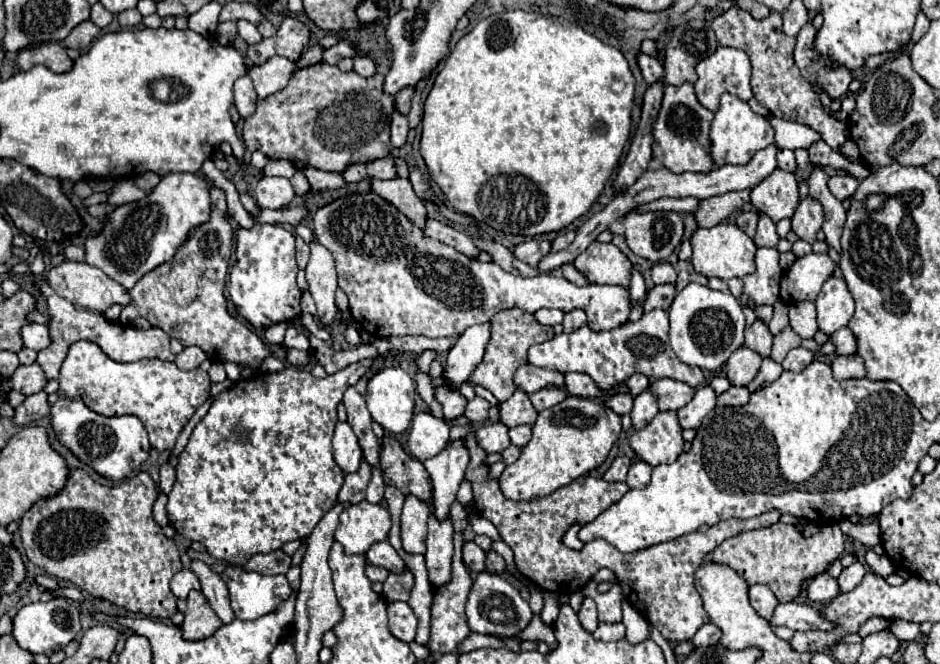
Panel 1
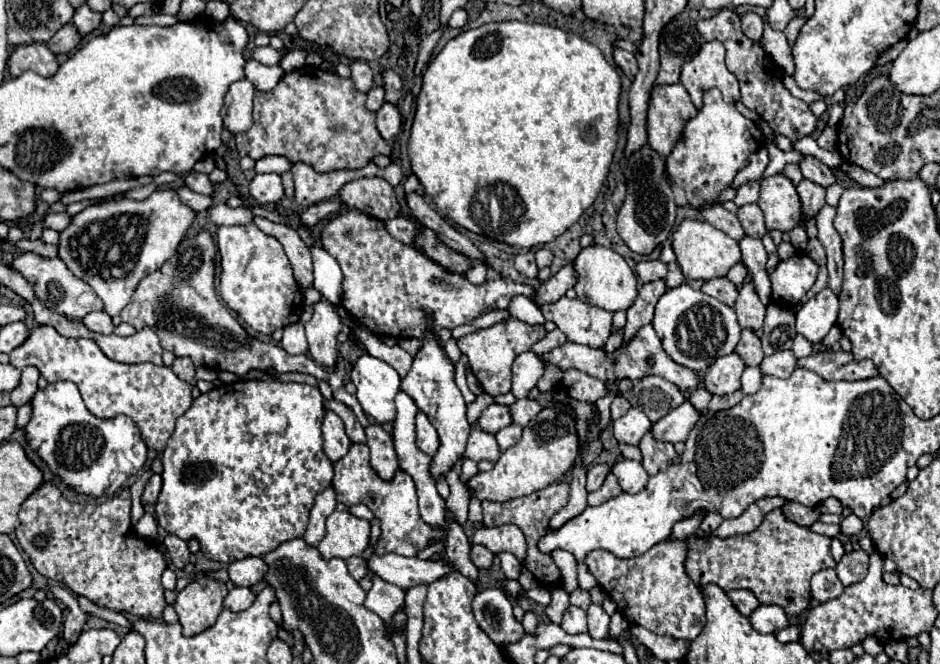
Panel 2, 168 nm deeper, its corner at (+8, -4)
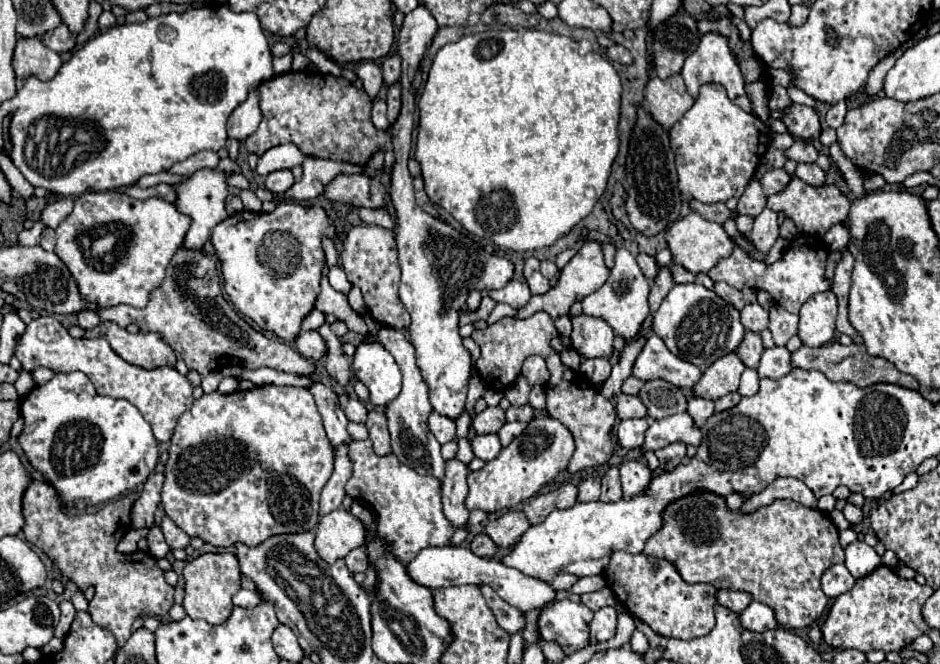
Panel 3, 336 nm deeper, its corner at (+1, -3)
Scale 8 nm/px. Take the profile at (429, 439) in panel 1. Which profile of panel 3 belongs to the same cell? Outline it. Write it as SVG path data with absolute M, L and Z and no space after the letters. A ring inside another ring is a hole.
M431 412L429 416L429 430L433 432L433 436L439 440L439 444L451 442L455 438L455 420L441 416L439 412Z

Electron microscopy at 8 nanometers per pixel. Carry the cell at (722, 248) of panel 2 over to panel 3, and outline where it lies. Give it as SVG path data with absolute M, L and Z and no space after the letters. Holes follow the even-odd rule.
M695 212L679 218L671 228L667 228L665 240L667 240L667 246L673 254L673 262L681 264L683 268L687 268L693 274L709 272L719 258L725 258L733 250L733 242L727 236L727 232L723 230L723 226L705 220Z

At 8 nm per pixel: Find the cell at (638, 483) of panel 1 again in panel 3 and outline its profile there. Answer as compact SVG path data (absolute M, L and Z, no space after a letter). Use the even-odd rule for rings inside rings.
M629 460L629 462L621 464L619 470L621 470L621 486L623 486L625 500L641 494L651 482L651 470L643 462Z

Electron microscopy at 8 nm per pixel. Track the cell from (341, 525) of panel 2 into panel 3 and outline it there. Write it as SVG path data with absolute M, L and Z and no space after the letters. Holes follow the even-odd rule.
M337 508L319 518L315 530L315 550L327 564L345 558L353 548L363 546L363 542L365 528L349 510Z

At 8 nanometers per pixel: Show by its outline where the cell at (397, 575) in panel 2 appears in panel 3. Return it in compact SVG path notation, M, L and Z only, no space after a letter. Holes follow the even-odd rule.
M443 546L443 548L425 548L419 552L419 556L407 564L409 574L415 582L435 590L435 588L443 588L443 586L455 586L455 584L475 584L475 586L491 586L505 602L509 602L511 606L515 606L521 612L533 610L533 608L541 608L545 604L549 604L555 598L555 588L549 582L531 578L515 568L505 566L499 560L493 558L481 558L475 556L469 548L463 546Z

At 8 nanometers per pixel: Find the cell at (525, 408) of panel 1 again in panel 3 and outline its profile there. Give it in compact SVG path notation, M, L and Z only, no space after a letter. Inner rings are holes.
M499 406L485 408L481 414L475 414L473 418L473 430L475 434L495 434L505 424L505 412Z

